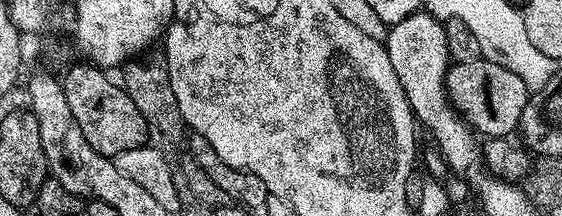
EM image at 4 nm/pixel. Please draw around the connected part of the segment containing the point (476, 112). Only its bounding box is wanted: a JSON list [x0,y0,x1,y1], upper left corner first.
[446,58,530,138]

